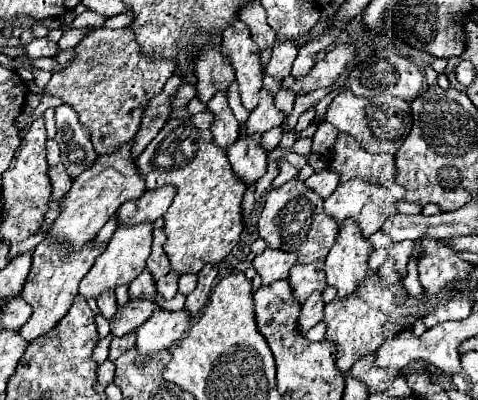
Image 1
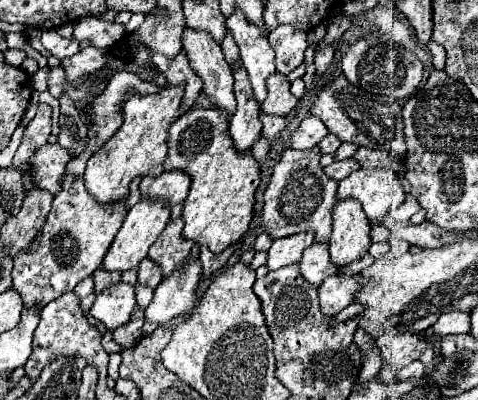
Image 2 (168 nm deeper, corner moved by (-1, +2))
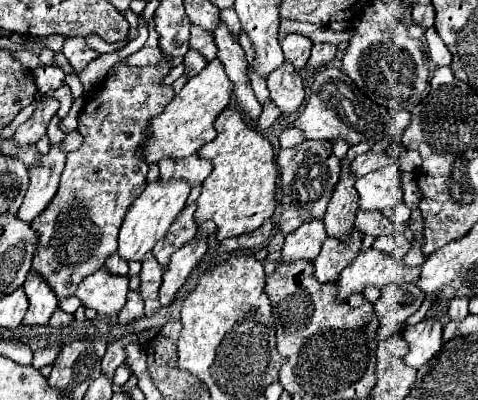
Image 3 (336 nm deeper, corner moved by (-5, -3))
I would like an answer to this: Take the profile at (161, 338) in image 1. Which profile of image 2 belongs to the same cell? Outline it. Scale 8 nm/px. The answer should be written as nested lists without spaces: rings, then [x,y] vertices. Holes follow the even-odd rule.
[[[187,262],[155,288],[151,304],[145,308],[145,320],[167,326],[177,318],[185,318],[195,306],[195,290],[201,280],[201,262]]]

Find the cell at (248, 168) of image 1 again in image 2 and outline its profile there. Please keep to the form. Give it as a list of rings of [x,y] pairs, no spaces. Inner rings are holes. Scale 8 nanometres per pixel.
[[[235,70],[235,98],[237,98],[237,110],[235,116],[229,122],[229,136],[235,142],[235,148],[239,152],[249,152],[253,144],[261,138],[261,120],[259,120],[259,104],[255,102],[251,94],[251,84],[247,78],[247,72]]]

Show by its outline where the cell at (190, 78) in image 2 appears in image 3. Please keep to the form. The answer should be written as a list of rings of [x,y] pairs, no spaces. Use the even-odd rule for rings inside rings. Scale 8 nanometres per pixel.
[[[189,49],[187,51],[187,55],[185,55],[185,73],[187,75],[199,75],[199,71],[203,69],[207,65],[207,59],[199,53],[199,51],[193,51],[193,49]]]

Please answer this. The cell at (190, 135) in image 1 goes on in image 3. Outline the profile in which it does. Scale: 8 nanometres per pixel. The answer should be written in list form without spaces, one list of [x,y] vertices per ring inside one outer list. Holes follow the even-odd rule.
[[[225,109],[217,119],[217,139],[203,145],[199,155],[213,161],[211,175],[203,181],[201,203],[197,203],[195,223],[207,219],[217,223],[217,239],[237,237],[259,229],[275,211],[275,153],[269,139],[251,127],[235,109]]]

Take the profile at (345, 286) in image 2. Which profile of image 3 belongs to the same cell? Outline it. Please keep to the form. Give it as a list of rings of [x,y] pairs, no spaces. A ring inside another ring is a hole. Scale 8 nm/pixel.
[[[373,247],[361,251],[355,261],[343,269],[339,277],[339,299],[363,291],[367,285],[385,287],[389,283],[409,283],[419,279],[421,267],[409,267],[393,255],[381,253]]]

